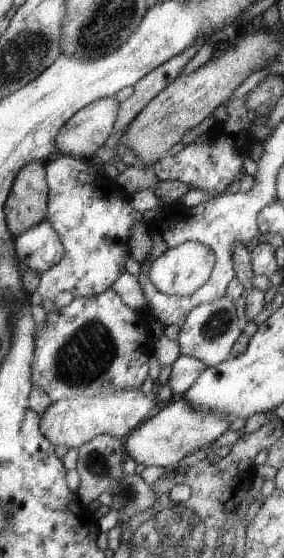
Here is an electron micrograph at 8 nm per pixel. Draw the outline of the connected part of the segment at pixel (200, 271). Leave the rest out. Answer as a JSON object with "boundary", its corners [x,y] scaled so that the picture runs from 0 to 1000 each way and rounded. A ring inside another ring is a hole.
{"boundary":[[[648,434],[616,444],[595,444],[539,468],[525,480],[525,498],[542,516],[574,527],[673,530],[736,502],[757,471],[757,453],[743,444],[708,434]]]}

